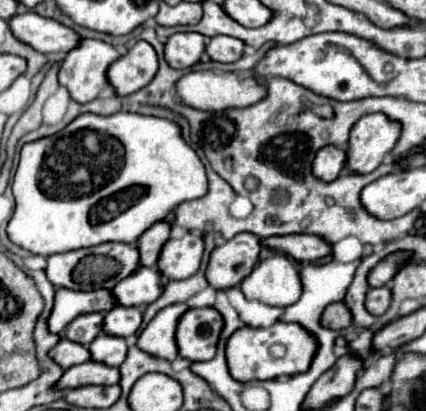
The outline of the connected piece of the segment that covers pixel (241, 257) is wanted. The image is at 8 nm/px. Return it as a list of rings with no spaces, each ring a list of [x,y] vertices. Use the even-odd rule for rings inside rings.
[[[238,233],[210,255],[206,279],[214,289],[230,289],[248,277],[258,263],[262,251],[260,237],[252,233]]]

